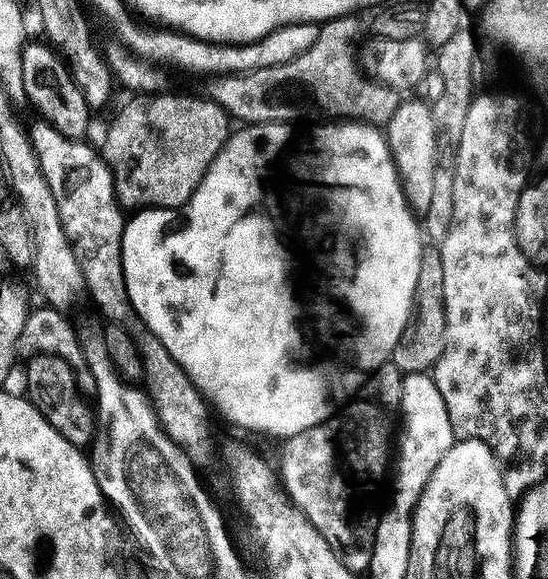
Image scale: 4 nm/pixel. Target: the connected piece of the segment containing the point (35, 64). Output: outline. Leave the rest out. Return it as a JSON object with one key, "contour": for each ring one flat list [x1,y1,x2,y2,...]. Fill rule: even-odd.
{"contour":[[31,40,23,47,21,63,24,99,31,101,39,109,38,117,66,138,82,139,93,116,87,101,76,89,62,57,46,41]]}

